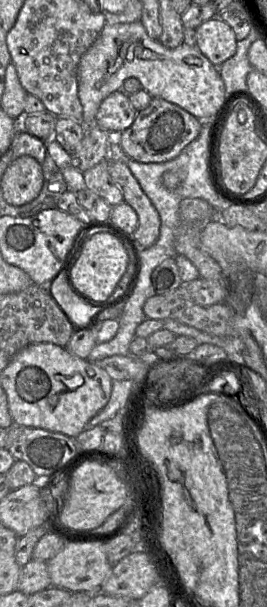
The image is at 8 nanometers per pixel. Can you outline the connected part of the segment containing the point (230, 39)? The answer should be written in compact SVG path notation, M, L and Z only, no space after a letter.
M218 16L198 26L196 38L196 46L215 66L220 66L236 52L237 40L234 31Z

